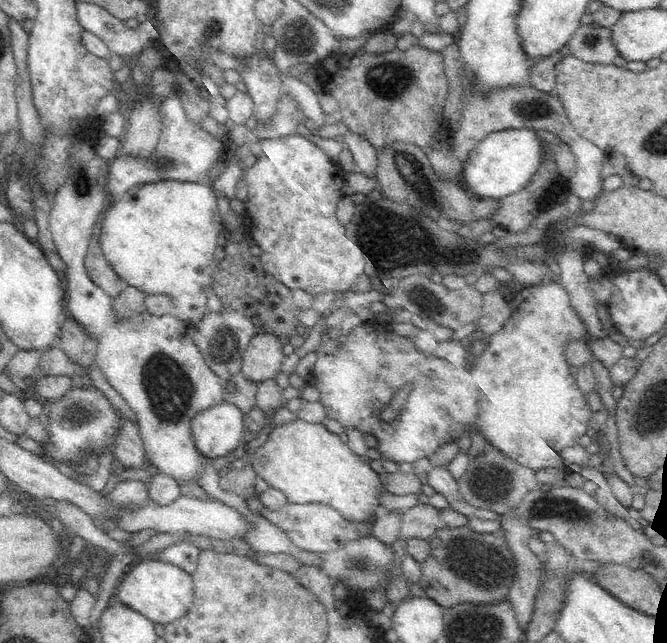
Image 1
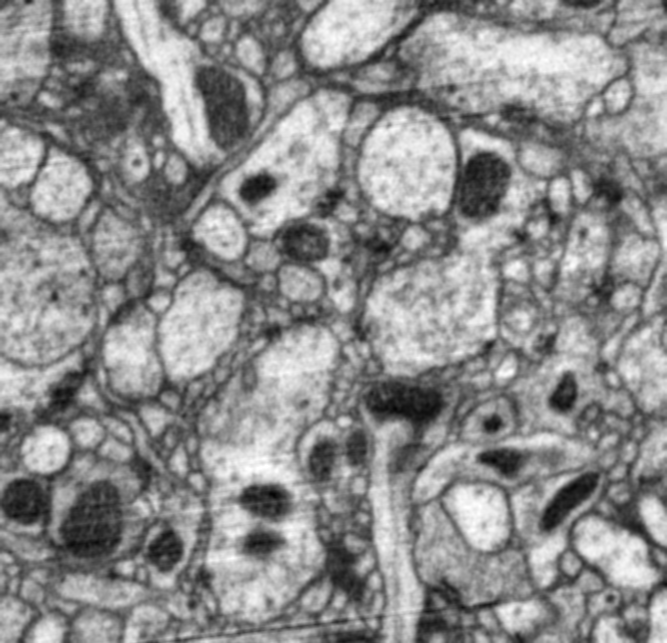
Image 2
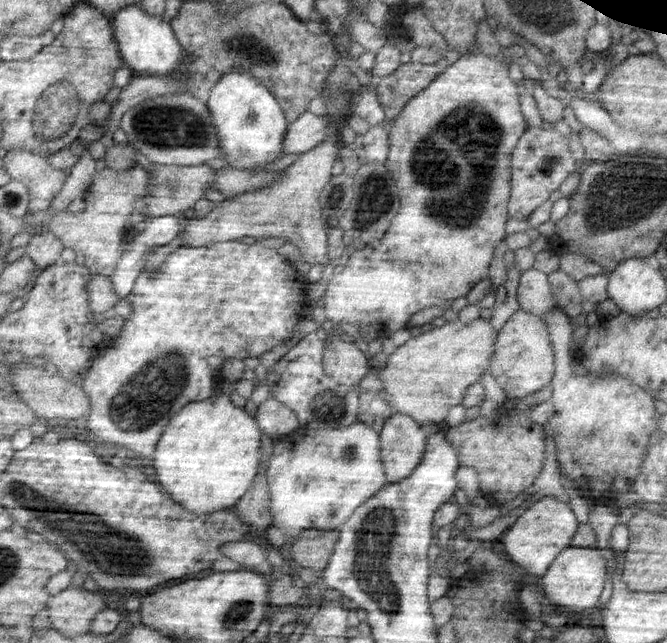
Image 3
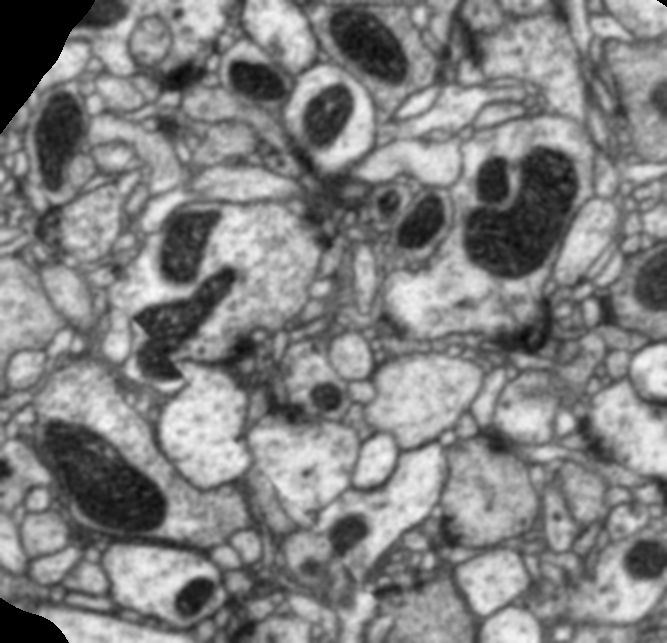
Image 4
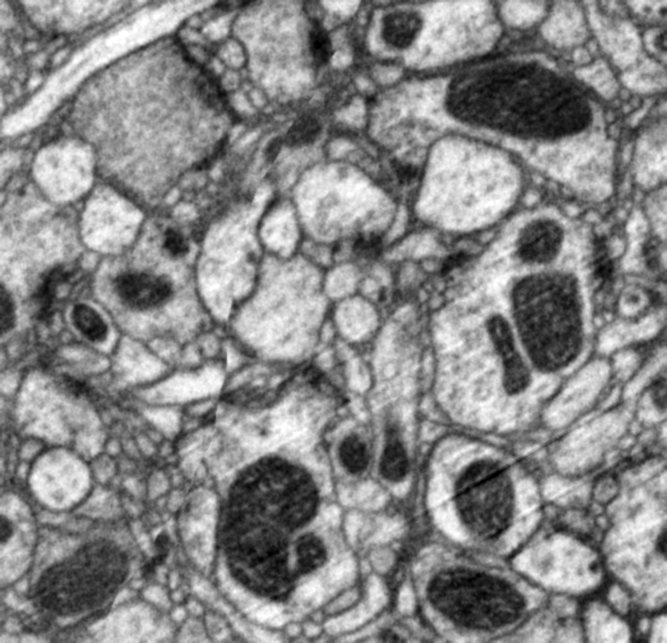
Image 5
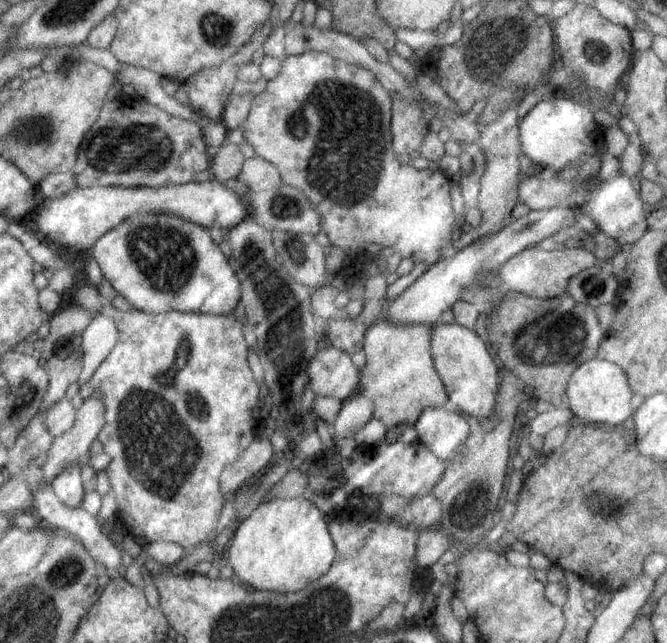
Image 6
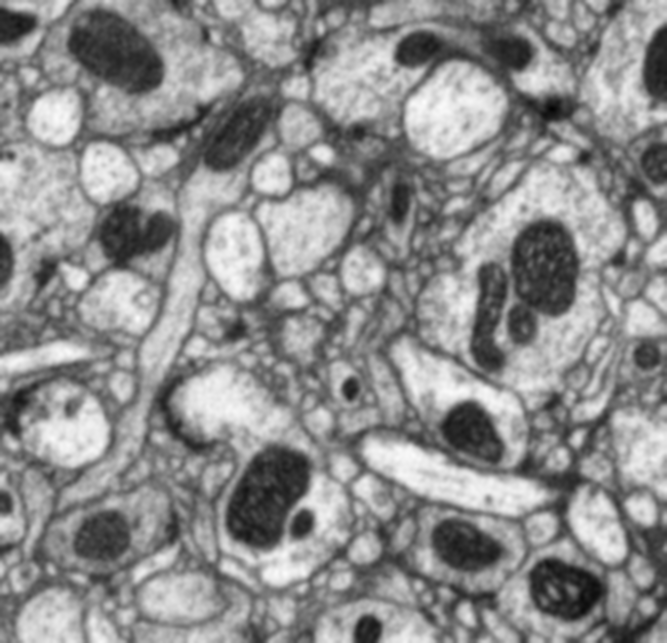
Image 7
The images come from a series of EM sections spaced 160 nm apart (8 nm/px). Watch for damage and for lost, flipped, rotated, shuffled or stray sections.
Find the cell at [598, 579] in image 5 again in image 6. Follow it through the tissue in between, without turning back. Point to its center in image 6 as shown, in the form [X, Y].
[80, 217]

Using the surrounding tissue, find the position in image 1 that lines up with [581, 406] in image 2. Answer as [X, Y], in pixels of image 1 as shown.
[384, 58]

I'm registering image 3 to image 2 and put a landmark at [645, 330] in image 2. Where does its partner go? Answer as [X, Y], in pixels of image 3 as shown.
[39, 220]

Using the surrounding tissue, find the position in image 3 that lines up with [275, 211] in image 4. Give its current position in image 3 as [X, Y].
[216, 244]

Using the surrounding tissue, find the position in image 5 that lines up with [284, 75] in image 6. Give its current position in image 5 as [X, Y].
[301, 609]

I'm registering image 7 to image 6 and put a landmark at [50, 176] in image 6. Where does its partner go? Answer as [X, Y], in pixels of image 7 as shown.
[561, 545]

